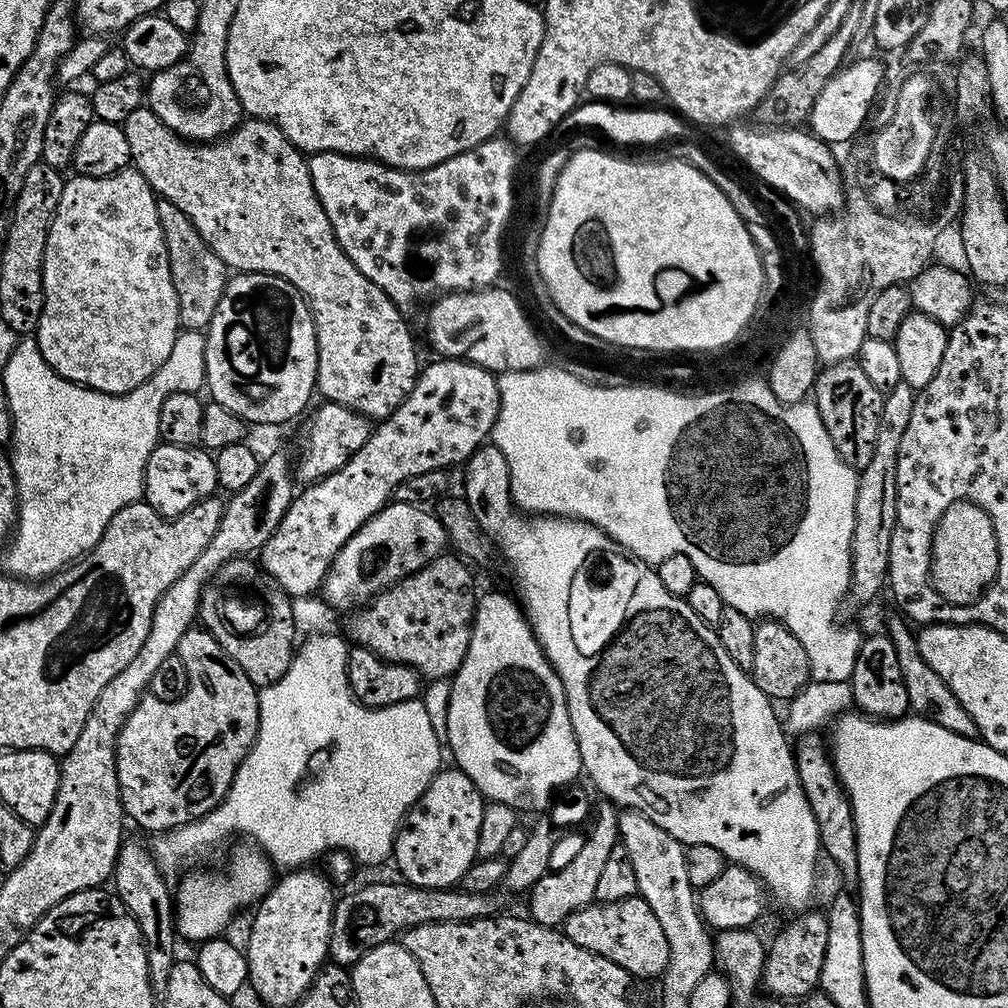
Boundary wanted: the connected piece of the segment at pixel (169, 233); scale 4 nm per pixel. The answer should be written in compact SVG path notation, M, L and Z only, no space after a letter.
M160 200L160 217L168 243L174 286L180 299L180 319L183 327L204 332L212 327L218 306L228 289L230 269L218 258L218 254L212 252L194 222L190 222L190 218L186 218L186 214L178 210L178 206L174 206L169 200Z

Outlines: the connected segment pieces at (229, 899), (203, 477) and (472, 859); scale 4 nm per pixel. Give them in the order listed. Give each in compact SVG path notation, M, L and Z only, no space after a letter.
M240 852L232 860L228 876L211 880L208 876L192 876L178 892L178 932L188 940L207 942L219 937L220 932L243 908L263 901L273 887L272 868L264 856L256 852Z
M161 443L148 463L144 475L143 499L162 517L183 516L202 500L215 497L220 488L217 461L201 450Z
M459 767L441 770L434 778L432 785L426 790L423 798L414 805L406 817L406 823L401 827L396 837L394 864L400 867L405 881L415 887L452 890L463 885L464 876L471 870L480 856L480 831L486 801L480 795L479 788Z

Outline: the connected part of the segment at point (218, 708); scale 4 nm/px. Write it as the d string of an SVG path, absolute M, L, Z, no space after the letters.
M199 631L186 633L178 651L180 661L188 670L191 691L196 691L196 700L185 698L169 702L148 694L118 733L116 773L124 815L148 832L160 832L156 834L167 834L182 824L199 820L207 812L213 812L232 789L236 772L260 732L260 694L256 685L232 661L223 644L211 632Z

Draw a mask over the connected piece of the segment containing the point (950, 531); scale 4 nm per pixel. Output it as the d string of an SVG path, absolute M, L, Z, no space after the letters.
M950 504L935 525L930 548L931 587L945 605L964 606L979 600L984 595L984 584L992 584L992 576L996 576L996 560L1000 556L994 546L992 526L984 526L981 514L970 506Z

